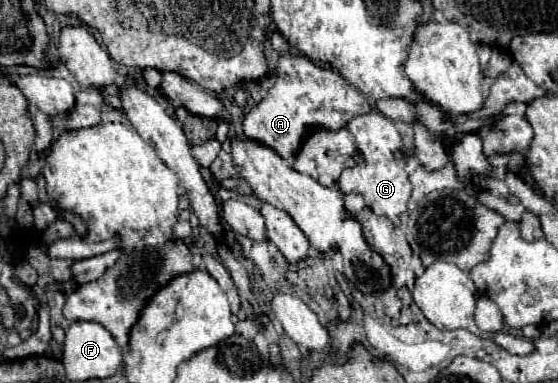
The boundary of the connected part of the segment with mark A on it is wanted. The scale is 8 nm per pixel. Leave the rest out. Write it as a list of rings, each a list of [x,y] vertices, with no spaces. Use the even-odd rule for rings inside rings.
[[[285,54],[277,62],[277,80],[273,88],[269,88],[267,96],[245,114],[243,138],[261,142],[291,162],[299,142],[303,140],[303,132],[307,134],[313,126],[323,126],[327,130],[343,128],[357,112],[357,100],[361,100],[359,94],[361,92],[347,84],[337,70],[317,66],[305,56]],[[321,108],[323,114],[317,114]]]

